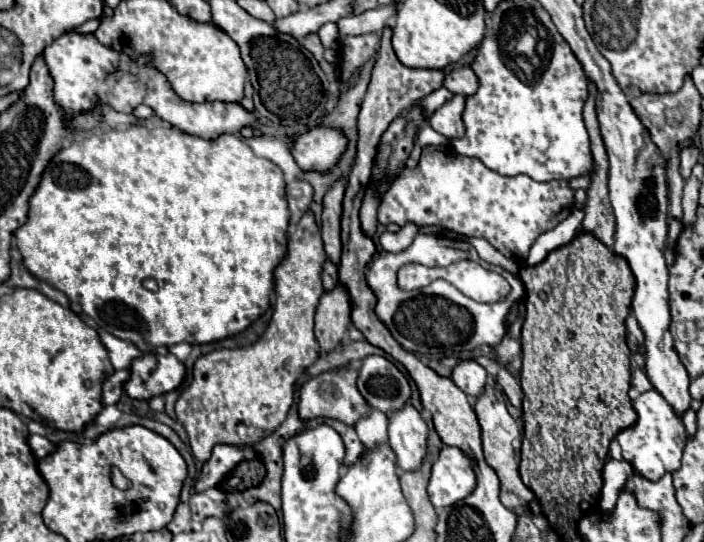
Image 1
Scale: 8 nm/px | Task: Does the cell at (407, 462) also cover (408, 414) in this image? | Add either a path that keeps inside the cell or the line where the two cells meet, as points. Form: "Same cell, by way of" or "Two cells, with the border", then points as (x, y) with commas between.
Same cell, by way of (405, 455), (394, 435)

